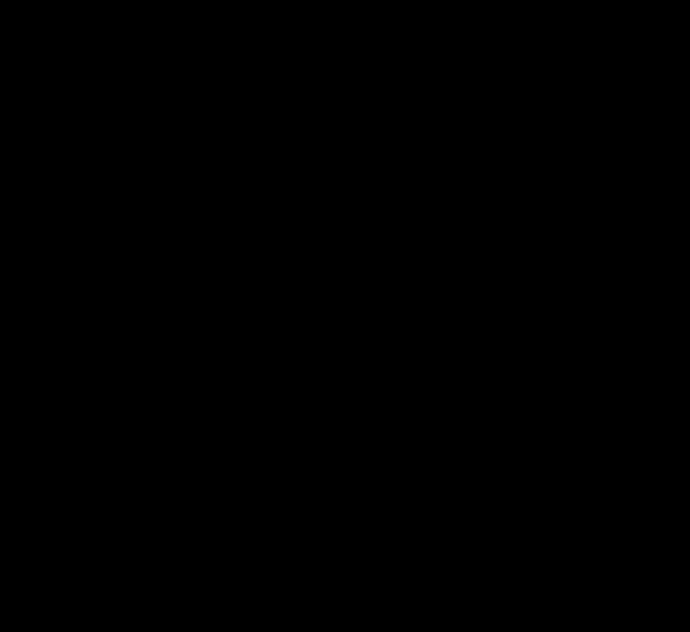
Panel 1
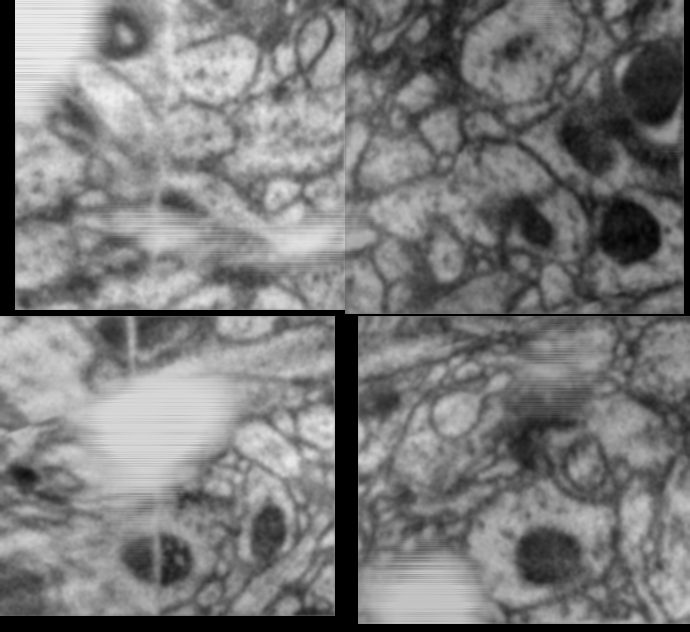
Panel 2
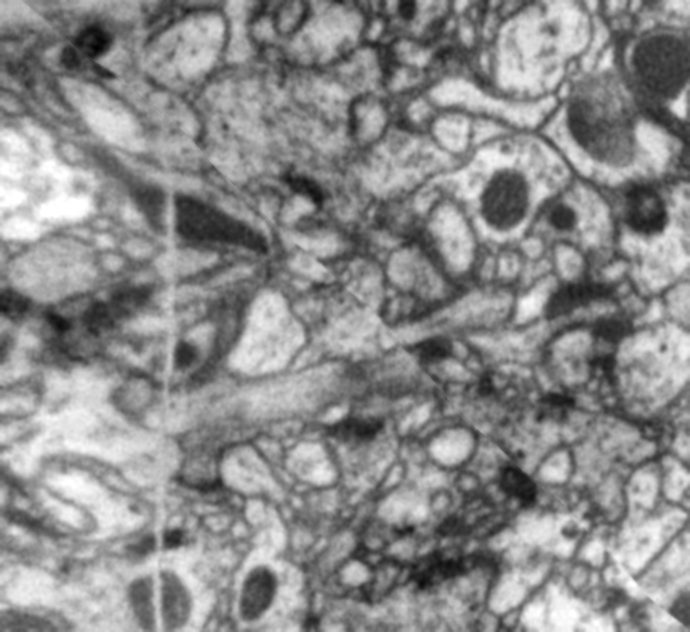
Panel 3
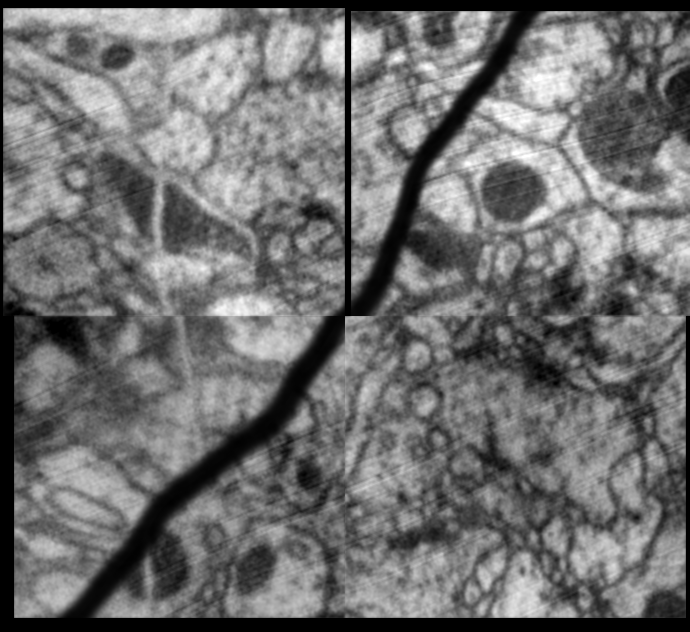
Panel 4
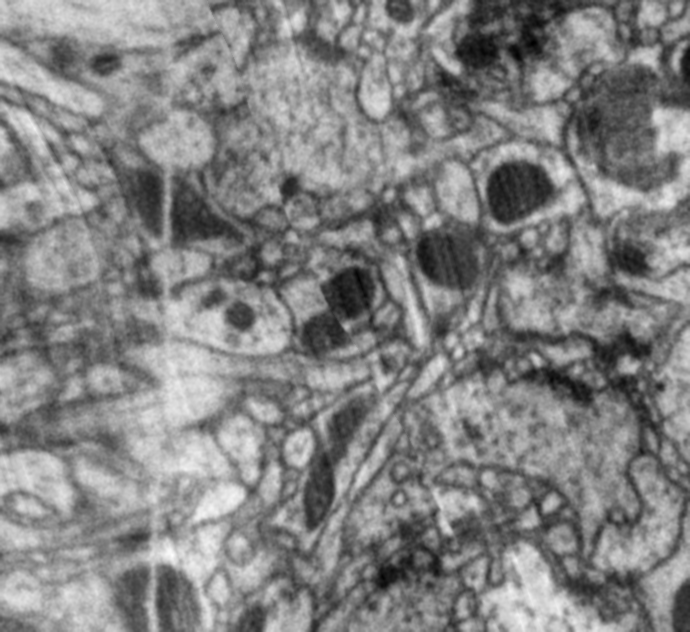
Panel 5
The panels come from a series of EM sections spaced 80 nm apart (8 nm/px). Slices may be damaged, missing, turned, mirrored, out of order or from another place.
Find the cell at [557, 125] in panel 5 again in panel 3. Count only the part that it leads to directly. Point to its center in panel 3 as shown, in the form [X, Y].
[452, 91]

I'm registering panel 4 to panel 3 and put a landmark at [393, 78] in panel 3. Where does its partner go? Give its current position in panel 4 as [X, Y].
[426, 100]

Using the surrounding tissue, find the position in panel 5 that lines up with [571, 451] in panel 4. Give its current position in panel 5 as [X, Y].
[579, 447]

